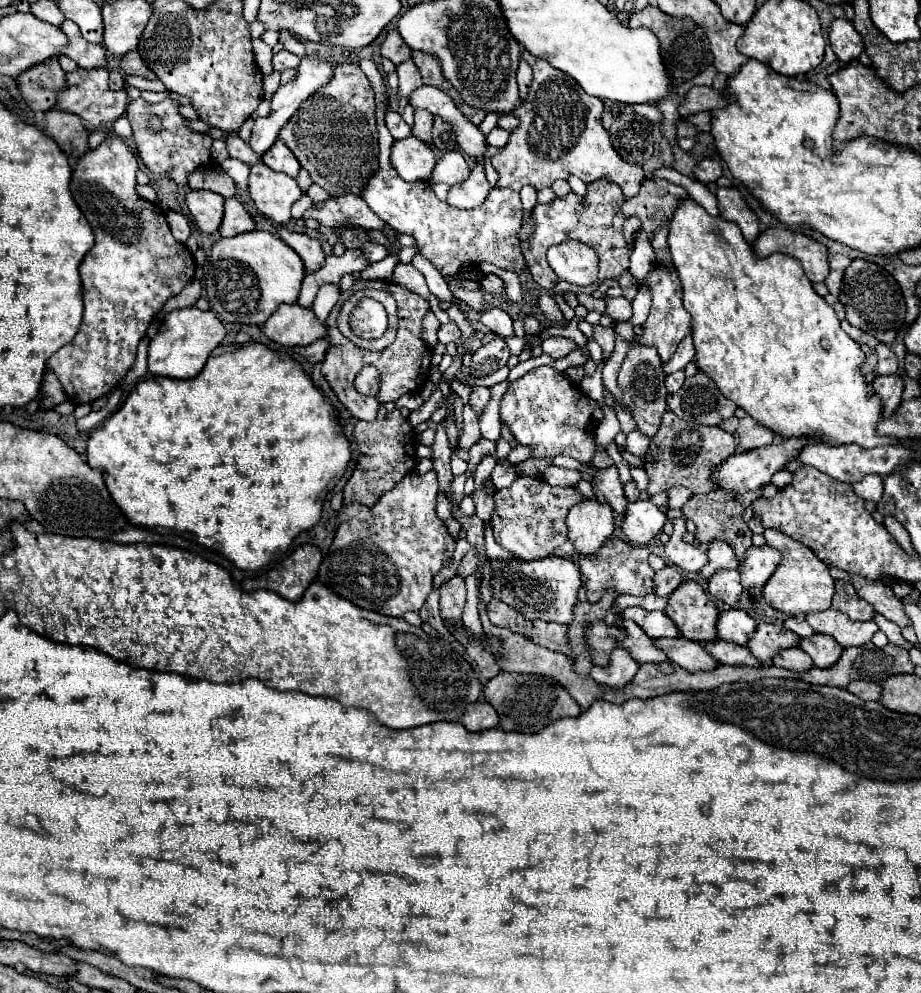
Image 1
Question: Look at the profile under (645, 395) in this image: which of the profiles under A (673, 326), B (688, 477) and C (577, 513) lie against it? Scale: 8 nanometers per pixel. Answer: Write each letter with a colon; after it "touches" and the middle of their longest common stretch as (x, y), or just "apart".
A: touches (652, 347)
B: touches (660, 422)
C: apart

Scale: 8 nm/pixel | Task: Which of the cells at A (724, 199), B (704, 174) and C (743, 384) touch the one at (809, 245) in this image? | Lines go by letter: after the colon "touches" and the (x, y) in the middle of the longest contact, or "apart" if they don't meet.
A: touches (758, 236)
B: apart
C: touches (783, 254)

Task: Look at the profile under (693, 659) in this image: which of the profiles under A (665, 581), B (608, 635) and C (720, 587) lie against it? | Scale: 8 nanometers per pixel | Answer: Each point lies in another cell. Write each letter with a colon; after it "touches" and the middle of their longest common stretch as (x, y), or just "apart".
A: apart
B: apart
C: apart

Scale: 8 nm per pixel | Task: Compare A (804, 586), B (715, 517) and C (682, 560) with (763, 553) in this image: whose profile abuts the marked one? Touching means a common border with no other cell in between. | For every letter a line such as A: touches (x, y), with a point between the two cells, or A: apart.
A: touches (779, 561)
B: touches (744, 554)
C: apart

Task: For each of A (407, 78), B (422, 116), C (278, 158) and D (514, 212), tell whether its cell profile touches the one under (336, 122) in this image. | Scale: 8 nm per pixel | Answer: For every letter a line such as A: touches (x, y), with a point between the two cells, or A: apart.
A: apart
B: apart
C: touches (290, 151)
D: touches (375, 123)

